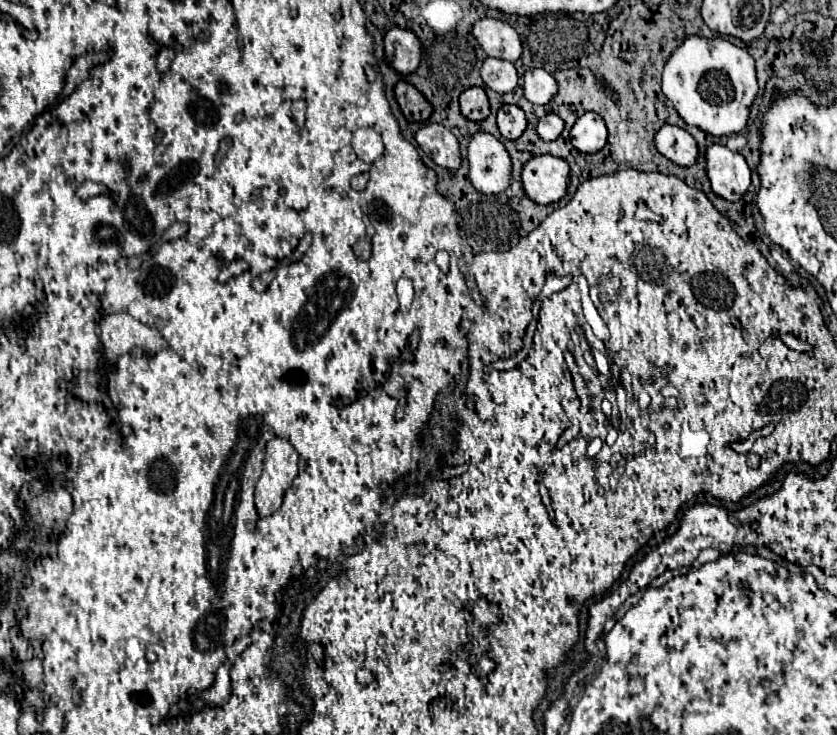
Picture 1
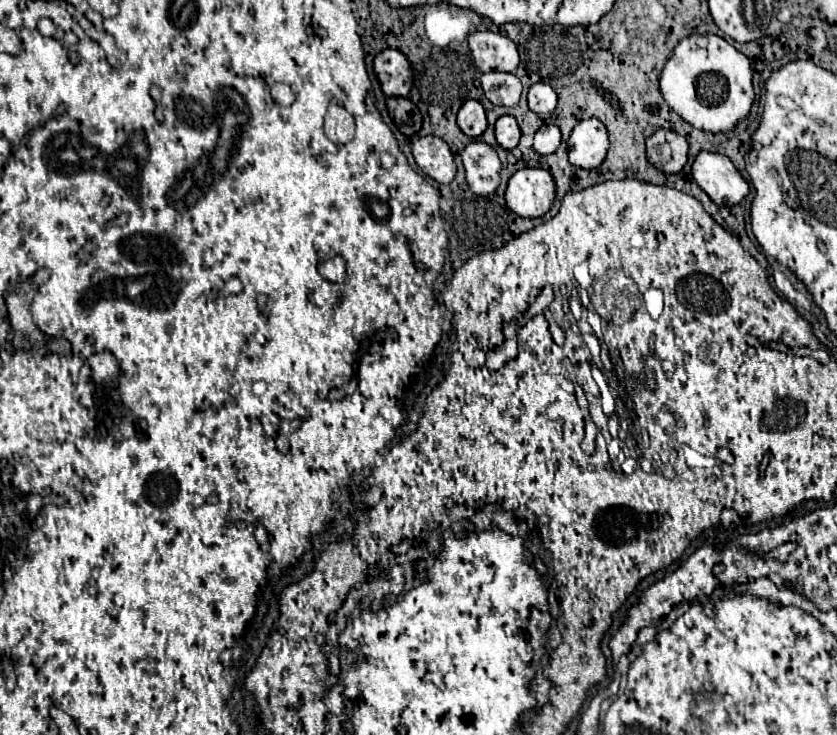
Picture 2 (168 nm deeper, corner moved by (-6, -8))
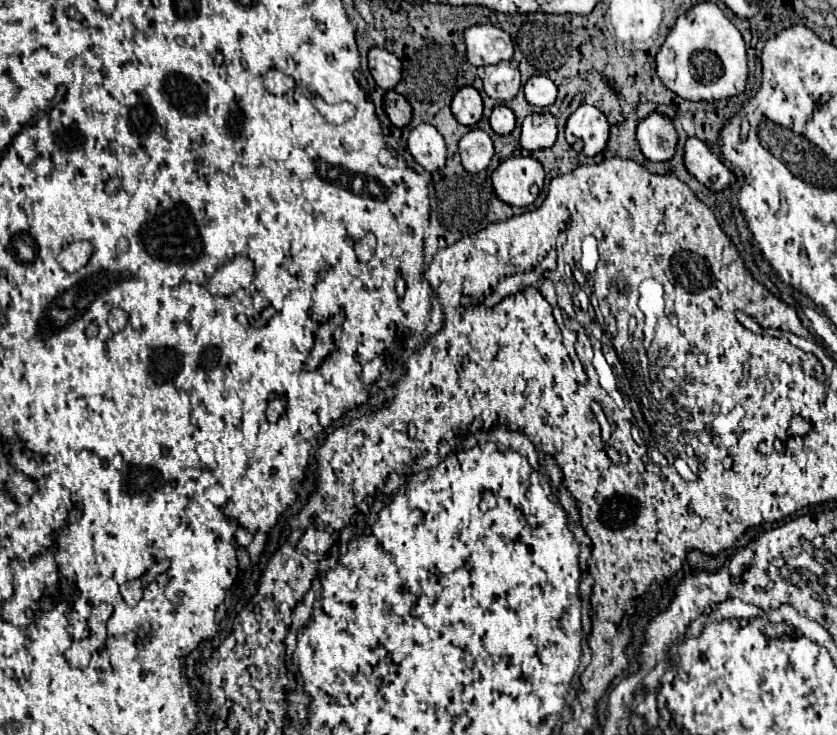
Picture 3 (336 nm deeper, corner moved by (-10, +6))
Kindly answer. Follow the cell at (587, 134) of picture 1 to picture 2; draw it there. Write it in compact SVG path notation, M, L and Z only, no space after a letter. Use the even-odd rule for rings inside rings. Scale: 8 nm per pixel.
M581 120L567 142L569 148L569 162L579 168L597 168L609 148L607 128L597 120Z

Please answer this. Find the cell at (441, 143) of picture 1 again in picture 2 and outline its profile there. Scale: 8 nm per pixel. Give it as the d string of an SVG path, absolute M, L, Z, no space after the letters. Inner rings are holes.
M423 136L411 146L417 166L441 184L449 184L457 176L455 156L445 140L439 136Z

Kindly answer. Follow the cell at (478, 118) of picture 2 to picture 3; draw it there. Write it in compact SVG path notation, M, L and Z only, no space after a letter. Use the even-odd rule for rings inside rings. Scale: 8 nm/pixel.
M465 86L461 88L451 102L451 112L455 116L455 120L463 126L473 126L481 120L483 114L483 102L479 92L473 86Z

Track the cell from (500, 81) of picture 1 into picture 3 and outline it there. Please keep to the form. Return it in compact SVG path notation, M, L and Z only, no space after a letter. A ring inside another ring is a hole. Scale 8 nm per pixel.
M507 60L487 66L483 70L483 88L487 96L497 102L509 102L511 98L515 98L519 86L521 86L521 74L517 66Z

